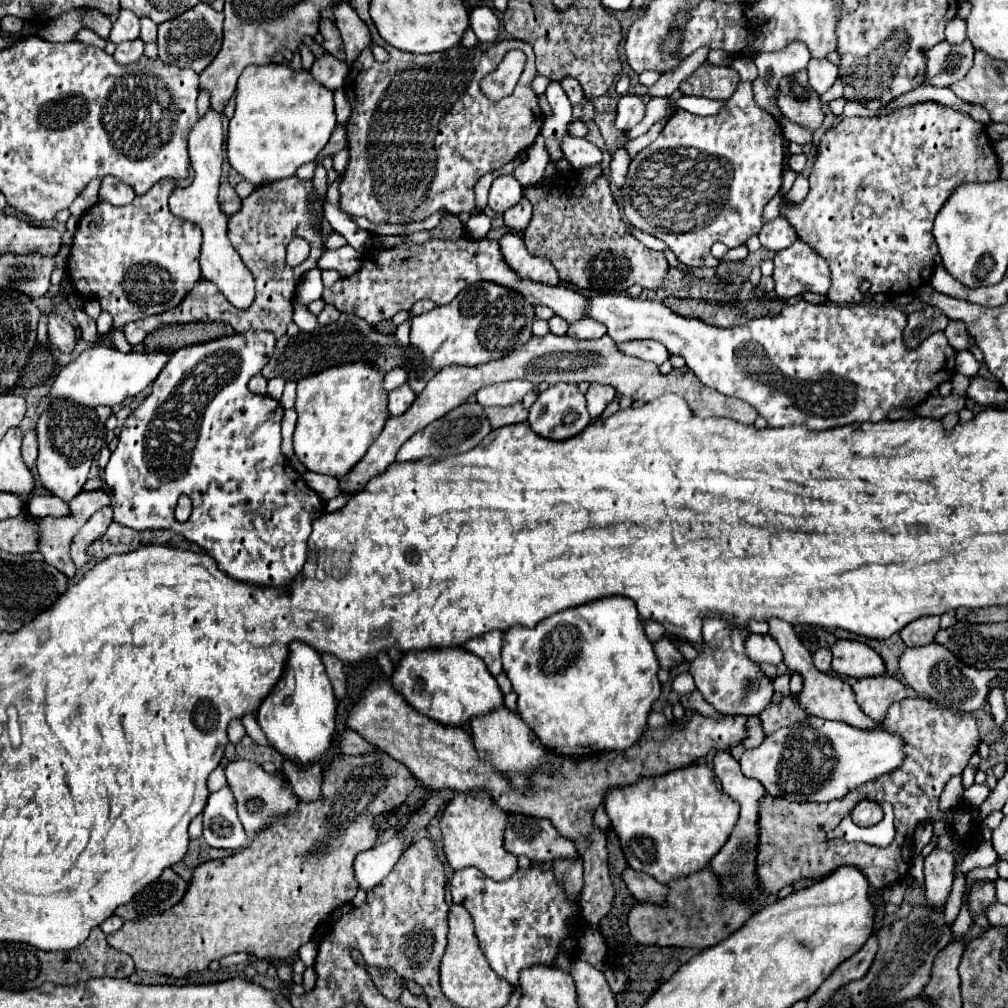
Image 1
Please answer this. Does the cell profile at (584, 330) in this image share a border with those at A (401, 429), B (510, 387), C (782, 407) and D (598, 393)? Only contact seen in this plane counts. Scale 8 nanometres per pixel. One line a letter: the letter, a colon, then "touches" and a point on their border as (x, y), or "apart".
A: touches (585, 340)
B: apart
C: touches (600, 323)
D: apart

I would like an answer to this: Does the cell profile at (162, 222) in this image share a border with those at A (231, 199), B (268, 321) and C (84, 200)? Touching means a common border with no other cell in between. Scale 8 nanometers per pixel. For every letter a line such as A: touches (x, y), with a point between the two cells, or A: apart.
A: apart
B: touches (161, 312)
C: touches (89, 208)

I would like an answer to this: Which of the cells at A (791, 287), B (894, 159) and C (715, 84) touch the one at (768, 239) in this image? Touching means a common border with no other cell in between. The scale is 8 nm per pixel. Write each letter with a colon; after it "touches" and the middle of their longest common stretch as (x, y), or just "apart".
A: touches (787, 247)
B: touches (791, 224)
C: apart

